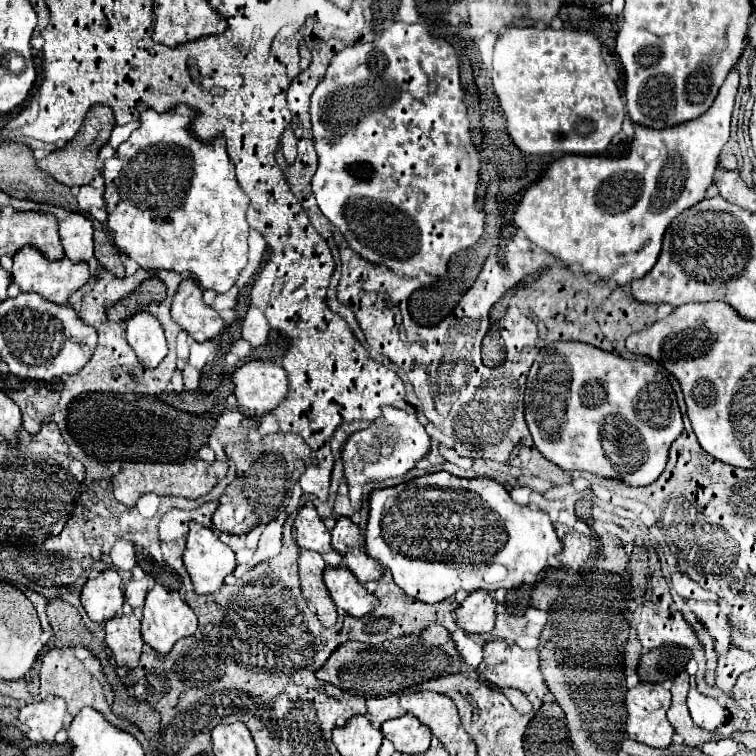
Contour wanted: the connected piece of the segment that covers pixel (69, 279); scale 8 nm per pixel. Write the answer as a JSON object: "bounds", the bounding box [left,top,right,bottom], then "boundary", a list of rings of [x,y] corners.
{"bounds":[12,246,92,304],"boundary":[[[24,246],[14,256],[12,282],[16,282],[20,286],[20,292],[36,292],[36,294],[40,294],[42,298],[46,298],[48,302],[54,302],[54,304],[66,304],[68,298],[76,290],[80,290],[90,278],[92,278],[92,274],[88,270],[88,264],[72,264],[68,258],[50,262],[40,252],[36,252],[36,248],[32,248],[32,246]]]}

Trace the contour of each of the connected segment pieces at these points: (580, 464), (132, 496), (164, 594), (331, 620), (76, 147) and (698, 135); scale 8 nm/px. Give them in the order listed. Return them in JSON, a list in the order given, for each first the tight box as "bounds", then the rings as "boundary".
[{"bounds":[524,342,682,486],"boundary":[[[556,342],[548,348],[542,348],[540,354],[536,356],[530,374],[528,374],[528,382],[526,382],[526,396],[524,396],[524,404],[526,404],[526,424],[530,428],[530,434],[534,438],[534,446],[538,448],[538,452],[550,460],[552,464],[556,464],[562,470],[584,470],[584,472],[592,472],[598,474],[602,478],[612,478],[612,480],[620,480],[628,486],[648,486],[654,480],[658,480],[658,476],[664,472],[666,462],[668,462],[668,450],[672,446],[672,442],[680,436],[682,432],[682,414],[678,410],[678,402],[674,396],[674,390],[668,382],[668,378],[664,374],[660,374],[654,366],[646,364],[646,362],[638,362],[638,360],[626,360],[616,356],[614,352],[604,352],[600,348],[594,348],[590,344],[584,342]]]},{"bounds":[112,460,228,506],"boundary":[[[188,460],[184,464],[150,464],[150,462],[124,462],[122,470],[112,478],[114,496],[124,506],[134,506],[140,496],[154,492],[160,496],[184,496],[188,500],[196,500],[208,494],[222,478],[228,474],[226,462],[204,462],[204,460]]]},{"bounds":[142,584,196,654],"boundary":[[[156,584],[152,592],[148,592],[144,602],[144,618],[142,618],[142,640],[150,644],[158,654],[168,654],[176,640],[192,636],[196,632],[196,614],[192,608],[178,596],[178,592],[166,590],[162,584]]]},{"bounds":[298,552,336,628],"boundary":[[[304,552],[300,554],[298,562],[298,572],[300,572],[300,588],[302,596],[306,598],[308,604],[314,606],[318,620],[322,626],[330,628],[336,624],[336,606],[328,600],[328,590],[324,588],[322,582],[322,572],[324,572],[324,560],[316,556],[316,552]]]},{"bounds":[36,104,114,186],"boundary":[[[104,104],[92,106],[88,110],[86,118],[84,118],[82,128],[72,138],[72,142],[66,144],[64,148],[60,148],[60,150],[50,152],[46,158],[38,160],[36,166],[40,170],[48,172],[52,178],[56,178],[60,184],[66,184],[66,186],[84,186],[84,184],[88,184],[100,174],[100,170],[98,170],[98,150],[102,148],[102,144],[108,142],[112,128],[114,128],[112,110],[108,106],[104,106]]]},{"bounds":[514,66,740,288],"boundary":[[[734,66],[712,108],[704,116],[680,124],[680,128],[664,128],[664,132],[652,132],[652,128],[640,128],[634,124],[636,138],[632,142],[632,154],[610,158],[604,154],[566,154],[548,166],[544,176],[532,184],[520,206],[514,212],[514,224],[542,250],[550,252],[566,266],[578,264],[584,274],[598,274],[600,280],[614,280],[620,288],[642,278],[656,264],[662,236],[668,224],[684,210],[692,208],[706,196],[706,188],[712,184],[712,176],[718,168],[718,156],[722,146],[730,138],[730,116],[734,108],[734,98],[738,92],[740,76]]]}]

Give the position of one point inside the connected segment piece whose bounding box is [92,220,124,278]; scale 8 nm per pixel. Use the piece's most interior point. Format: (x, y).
(107, 256)

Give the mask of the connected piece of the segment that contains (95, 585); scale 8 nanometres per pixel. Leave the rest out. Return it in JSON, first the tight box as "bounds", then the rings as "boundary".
{"bounds":[82,570,122,622],"boundary":[[[116,570],[100,572],[82,588],[82,606],[92,622],[106,622],[122,612],[122,580]]]}

